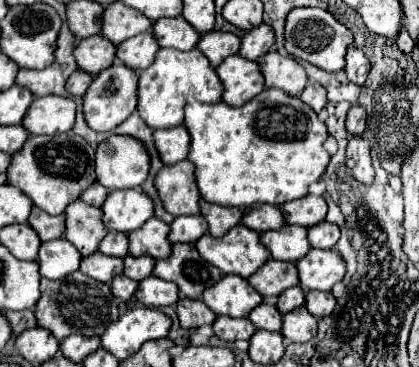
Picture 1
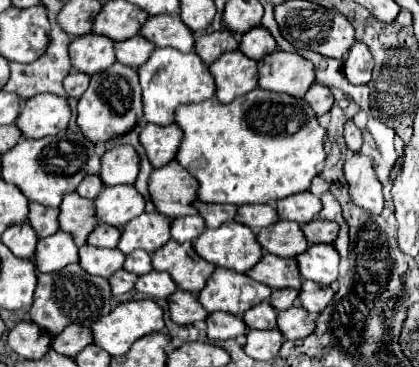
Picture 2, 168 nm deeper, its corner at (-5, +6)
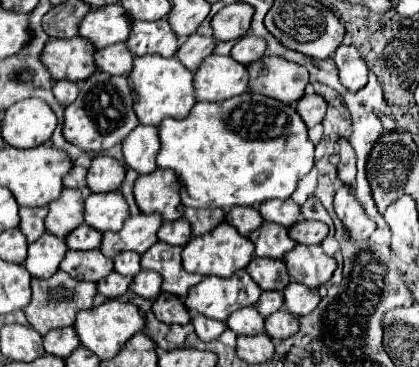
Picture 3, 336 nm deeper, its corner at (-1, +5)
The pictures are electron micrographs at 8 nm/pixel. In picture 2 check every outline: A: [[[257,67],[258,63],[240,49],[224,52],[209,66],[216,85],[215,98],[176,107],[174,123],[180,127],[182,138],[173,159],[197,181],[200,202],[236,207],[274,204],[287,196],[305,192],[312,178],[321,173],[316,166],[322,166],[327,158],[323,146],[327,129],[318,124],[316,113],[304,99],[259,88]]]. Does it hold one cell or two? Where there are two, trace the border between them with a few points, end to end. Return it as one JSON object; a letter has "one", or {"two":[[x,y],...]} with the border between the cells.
{"A":{"two":[[257,87],[227,103],[222,103],[215,99]]}}

